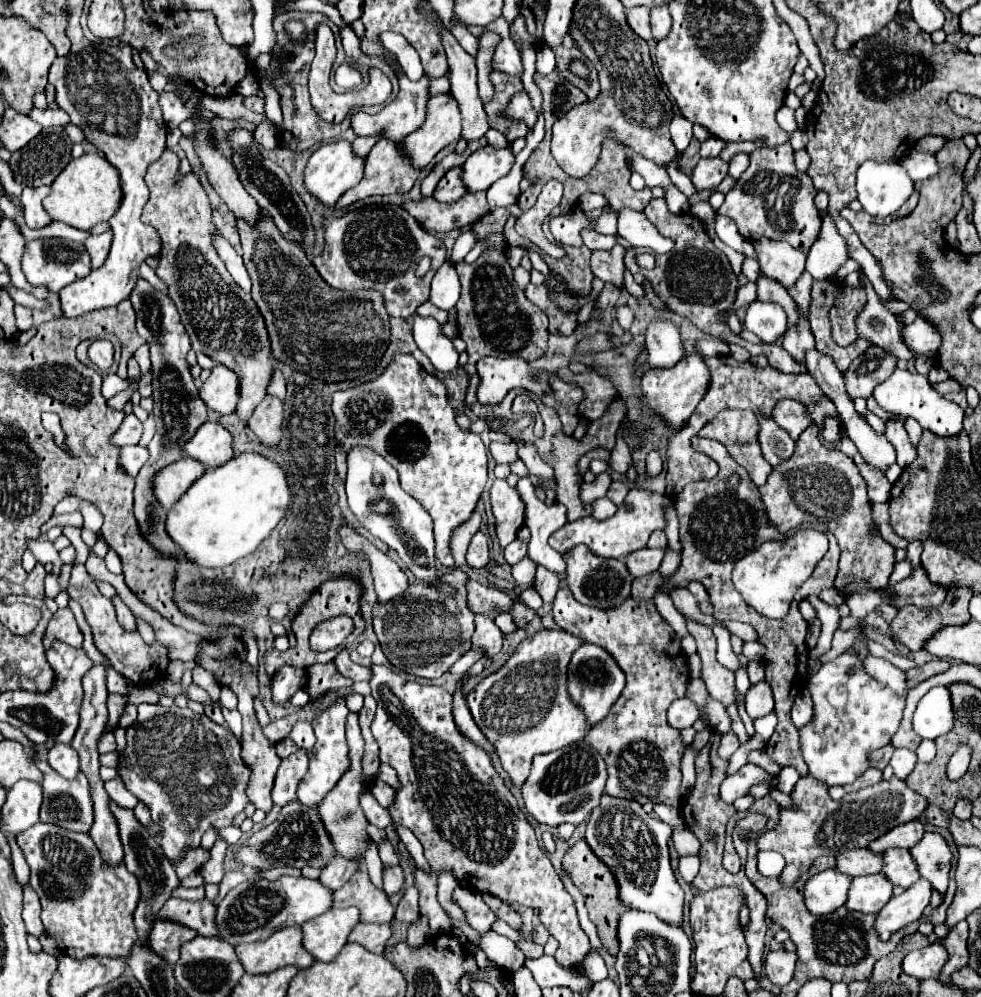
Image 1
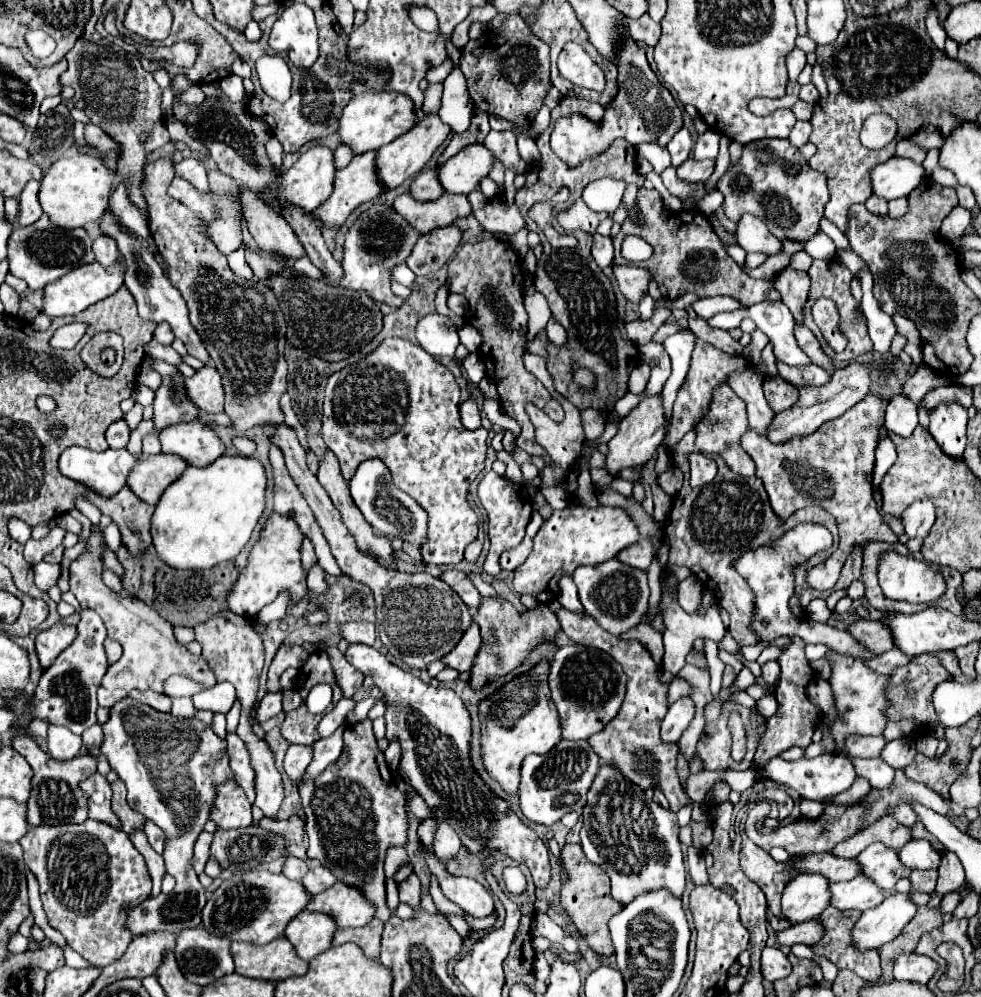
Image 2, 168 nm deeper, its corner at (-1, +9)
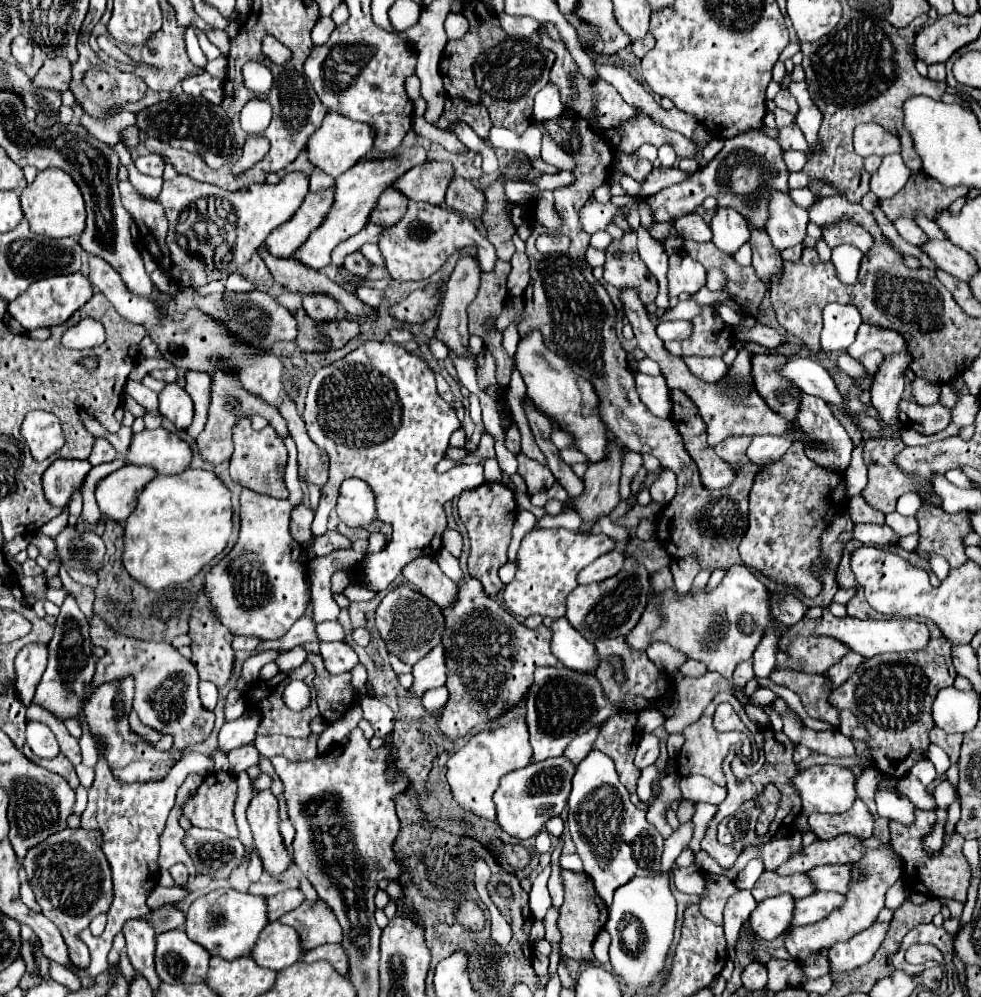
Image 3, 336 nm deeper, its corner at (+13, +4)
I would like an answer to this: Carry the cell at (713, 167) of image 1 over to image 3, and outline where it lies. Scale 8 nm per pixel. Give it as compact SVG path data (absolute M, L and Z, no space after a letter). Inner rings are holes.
M655 167L649 175L647 175L647 179L645 179L645 183L641 185L641 195L645 197L649 197L649 195L653 195L653 193L659 193L661 189L665 189L665 187L669 187L669 185L675 185L675 183L681 183L681 181L685 181L685 179L689 179L693 173L689 173L689 171L683 171L683 169L679 169L679 167Z

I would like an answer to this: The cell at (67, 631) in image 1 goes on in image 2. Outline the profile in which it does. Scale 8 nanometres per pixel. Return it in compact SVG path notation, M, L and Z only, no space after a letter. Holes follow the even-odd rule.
M55 624L49 630L43 630L35 638L35 652L39 656L41 670L47 670L55 658L75 640L77 630L75 626L65 626L65 624Z

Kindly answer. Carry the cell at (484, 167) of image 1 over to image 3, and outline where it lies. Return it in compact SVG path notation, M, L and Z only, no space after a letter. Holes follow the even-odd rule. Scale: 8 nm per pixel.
M433 161L423 163L409 169L403 177L399 177L393 187L397 187L411 201L425 201L431 205L441 205L445 201L445 193L455 177L455 169L449 161Z

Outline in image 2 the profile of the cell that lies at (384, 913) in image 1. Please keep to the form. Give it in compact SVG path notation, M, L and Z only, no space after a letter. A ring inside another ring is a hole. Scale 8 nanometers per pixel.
M337 882L325 892L313 896L305 910L333 916L337 928L359 928L369 924L369 920L375 916L375 908L363 898L363 894L351 886L345 886L343 882Z

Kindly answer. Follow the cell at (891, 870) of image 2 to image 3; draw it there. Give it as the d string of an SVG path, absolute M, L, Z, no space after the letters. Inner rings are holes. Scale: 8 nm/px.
M825 865L811 869L807 875L817 885L817 891L847 893L851 881L851 865Z

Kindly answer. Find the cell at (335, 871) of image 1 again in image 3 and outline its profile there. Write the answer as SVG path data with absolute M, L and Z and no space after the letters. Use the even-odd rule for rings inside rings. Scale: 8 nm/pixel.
M287 889L279 895L267 897L267 901L269 901L269 921L275 921L283 913L289 913L291 909L299 907L305 901L305 895L301 889Z

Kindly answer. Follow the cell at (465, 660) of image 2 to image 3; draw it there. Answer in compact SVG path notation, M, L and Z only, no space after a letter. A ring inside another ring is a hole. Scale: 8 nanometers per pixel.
M437 645L435 649L431 649L429 655L425 655L421 661L415 663L413 677L415 677L415 683L413 683L411 691L419 697L431 687L445 685L447 667L445 667L445 649L443 649L443 645Z

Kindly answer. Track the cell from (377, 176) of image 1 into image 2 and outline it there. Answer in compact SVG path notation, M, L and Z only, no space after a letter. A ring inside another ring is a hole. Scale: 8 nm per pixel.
M367 152L363 156L355 156L351 164L343 170L335 172L335 184L333 184L333 194L313 212L313 216L321 222L325 228L339 228L345 224L347 216L361 204L375 200L383 192L379 186L379 178L375 178L375 152Z

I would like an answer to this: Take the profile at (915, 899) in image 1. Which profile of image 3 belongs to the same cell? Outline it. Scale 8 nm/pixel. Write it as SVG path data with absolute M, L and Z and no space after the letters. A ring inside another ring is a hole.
M875 921L869 929L853 935L849 941L835 943L833 949L829 949L831 971L843 973L867 963L881 947L881 941L885 939L887 931L889 931L889 923Z

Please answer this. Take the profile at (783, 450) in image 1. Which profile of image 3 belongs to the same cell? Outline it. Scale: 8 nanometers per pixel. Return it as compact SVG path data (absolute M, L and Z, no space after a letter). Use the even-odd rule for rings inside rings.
M687 357L685 359L689 371L693 375L697 375L701 381L705 383L717 383L721 379L725 379L725 375L729 373L729 365L725 365L723 359L703 359L703 357Z

